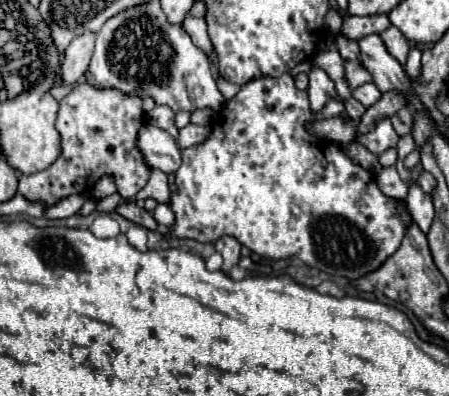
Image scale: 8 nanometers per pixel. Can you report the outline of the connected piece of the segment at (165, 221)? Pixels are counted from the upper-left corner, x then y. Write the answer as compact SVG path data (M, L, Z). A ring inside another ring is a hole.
M157 204L157 208L155 208L153 216L155 216L157 224L167 226L167 228L169 228L169 226L173 226L173 222L175 222L175 214L171 212L171 208L169 208L167 204Z

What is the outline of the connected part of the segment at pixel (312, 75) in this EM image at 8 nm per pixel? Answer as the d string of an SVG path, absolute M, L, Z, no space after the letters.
M313 68L309 72L309 102L311 102L311 110L317 114L321 112L321 108L325 108L325 104L329 100L339 100L339 94L335 90L335 82L321 70L321 68Z

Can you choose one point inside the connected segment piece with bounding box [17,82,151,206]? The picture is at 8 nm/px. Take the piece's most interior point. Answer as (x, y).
(98, 128)

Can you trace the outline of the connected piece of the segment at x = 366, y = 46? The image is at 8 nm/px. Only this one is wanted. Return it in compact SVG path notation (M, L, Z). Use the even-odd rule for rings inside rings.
M377 34L361 38L359 50L363 66L369 70L373 84L381 92L391 92L393 88L397 88L397 92L405 92L405 88L409 88L409 76L405 74L403 66L385 50Z

